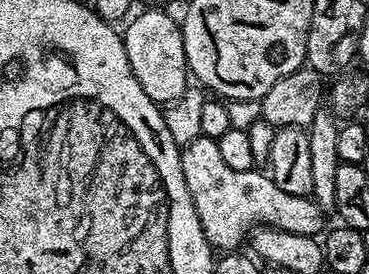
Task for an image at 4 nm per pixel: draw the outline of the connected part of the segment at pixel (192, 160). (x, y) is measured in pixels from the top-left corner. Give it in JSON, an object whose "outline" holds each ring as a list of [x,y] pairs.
{"outline":[[[199,136],[182,146],[179,162],[181,163],[181,171],[185,175],[185,183],[189,187],[189,195],[193,199],[193,207],[197,211],[197,219],[201,219],[201,231],[205,231],[205,239],[211,244],[212,250],[238,250],[242,246],[239,244],[242,241],[244,244],[252,230],[259,226],[314,238],[318,238],[324,232],[325,214],[321,206],[315,202],[314,197],[289,195],[289,191],[281,191],[281,187],[277,187],[277,183],[273,183],[270,176],[263,171],[256,171],[255,169],[233,171],[233,167],[228,167],[225,159],[221,159],[219,142],[216,138]]]}

